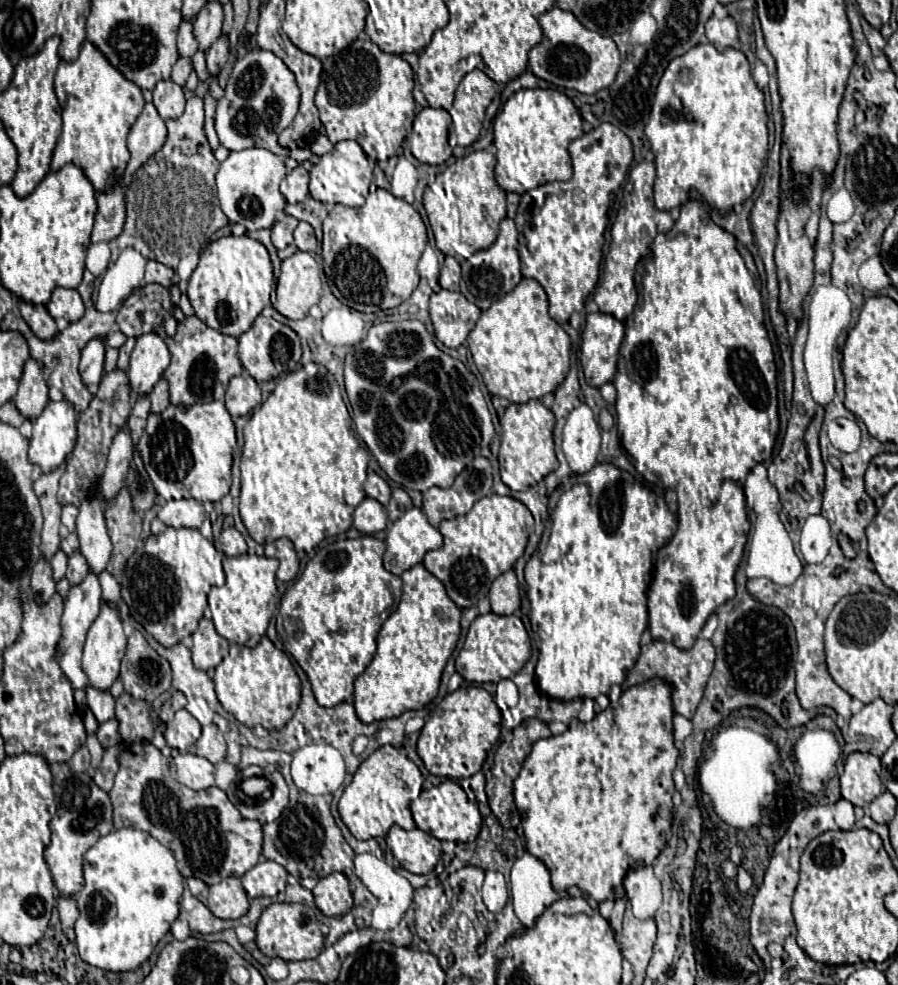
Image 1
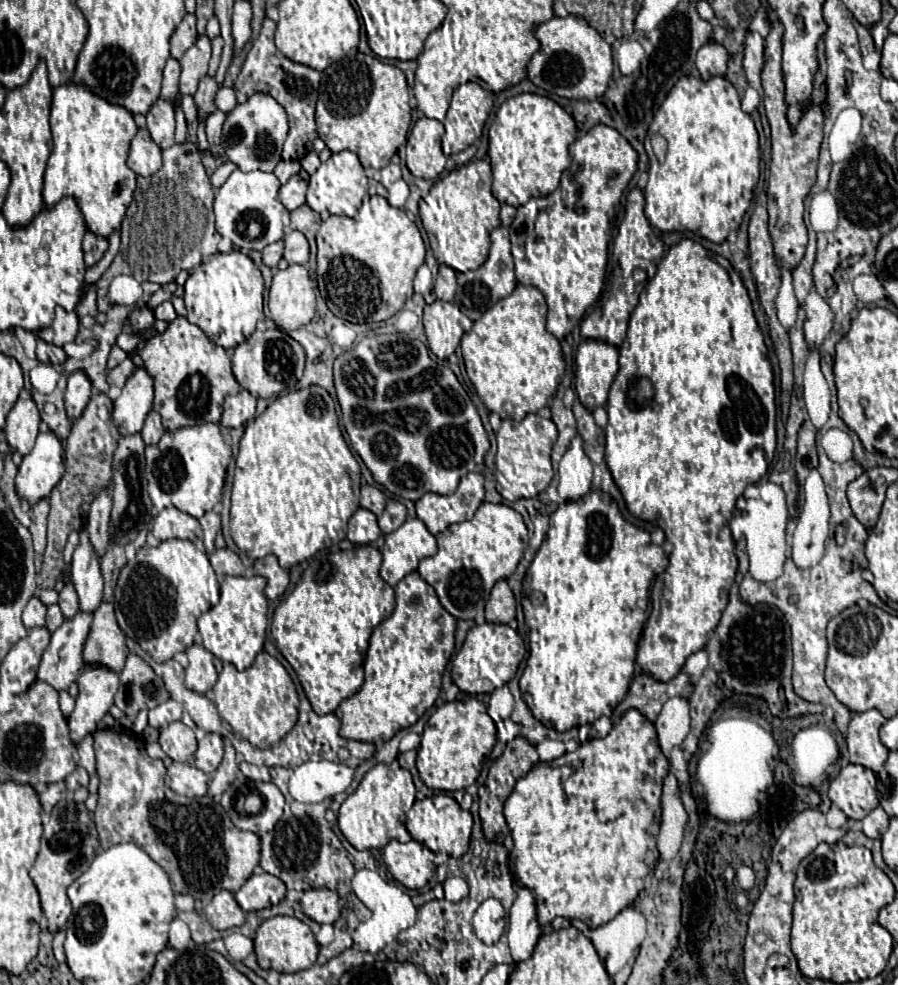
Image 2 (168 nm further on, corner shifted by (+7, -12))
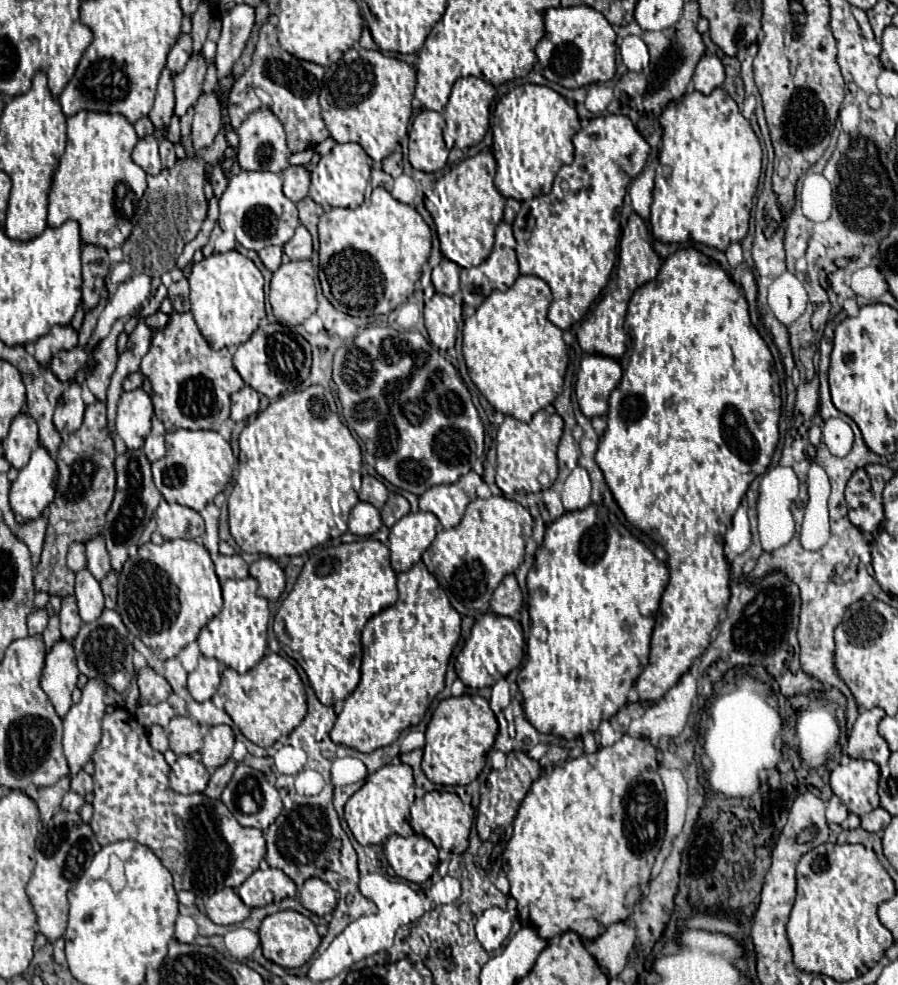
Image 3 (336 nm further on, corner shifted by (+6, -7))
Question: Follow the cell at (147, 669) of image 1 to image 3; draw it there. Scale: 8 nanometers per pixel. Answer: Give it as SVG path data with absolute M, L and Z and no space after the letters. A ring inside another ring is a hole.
M145 666L145 668L139 670L137 686L139 686L141 698L147 704L159 704L159 702L163 702L171 694L169 682L163 676L159 676L155 670L151 670L149 666Z

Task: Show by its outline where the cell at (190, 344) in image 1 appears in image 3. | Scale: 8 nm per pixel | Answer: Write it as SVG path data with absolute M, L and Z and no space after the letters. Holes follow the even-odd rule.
M183 312L183 314L171 314L169 322L165 328L155 332L155 338L151 342L149 352L141 360L141 374L151 382L153 394L153 408L155 416L165 424L167 432L175 432L179 428L187 430L219 430L221 422L229 418L229 404L231 404L231 394L235 394L245 382L235 370L231 362L231 352L227 348L213 350L201 336L193 314Z

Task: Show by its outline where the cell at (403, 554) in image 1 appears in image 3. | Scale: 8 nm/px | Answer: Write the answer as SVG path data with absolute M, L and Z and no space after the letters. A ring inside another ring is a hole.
M411 512L403 516L389 534L391 568L395 572L405 572L421 560L421 554L429 548L435 538L439 520L429 512Z

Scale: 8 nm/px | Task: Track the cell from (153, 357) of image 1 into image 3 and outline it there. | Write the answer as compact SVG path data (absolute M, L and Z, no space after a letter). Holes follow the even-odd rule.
M145 390L125 392L117 408L117 434L129 450L139 450L151 430L153 404Z

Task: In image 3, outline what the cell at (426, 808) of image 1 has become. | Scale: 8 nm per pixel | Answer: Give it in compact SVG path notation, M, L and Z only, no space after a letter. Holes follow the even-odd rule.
M429 792L423 798L417 798L411 806L411 828L415 830L415 834L429 838L437 848L449 850L453 854L463 854L467 850L471 824L473 824L473 808L469 812L461 802L461 798L451 792Z

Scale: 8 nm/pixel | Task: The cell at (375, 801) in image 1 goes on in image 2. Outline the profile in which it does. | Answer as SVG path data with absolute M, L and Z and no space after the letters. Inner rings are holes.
M376 763L360 781L356 791L346 797L340 805L338 813L338 827L348 843L362 851L362 849L382 849L390 839L398 839L400 843L410 841L410 833L406 831L406 813L414 805L416 789L412 785L412 775L406 769L392 771L386 763Z

